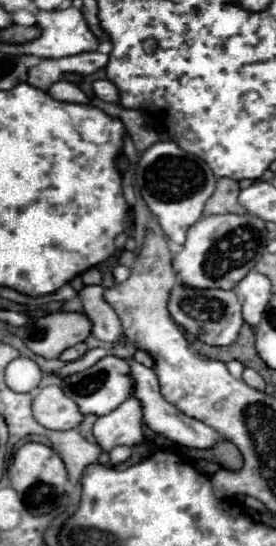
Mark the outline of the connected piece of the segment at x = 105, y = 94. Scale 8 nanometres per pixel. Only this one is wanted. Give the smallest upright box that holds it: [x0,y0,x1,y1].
[91,79,119,103]

